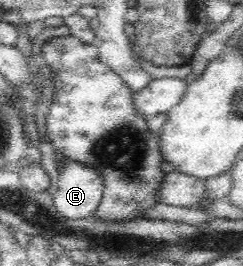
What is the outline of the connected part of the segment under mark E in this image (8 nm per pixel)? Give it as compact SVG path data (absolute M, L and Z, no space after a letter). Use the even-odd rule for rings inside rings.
M63 160L55 181L53 205L67 219L89 218L103 195L102 179L84 165Z

